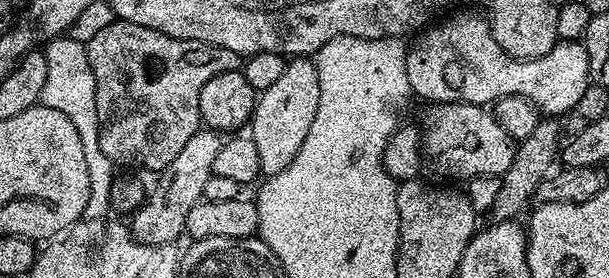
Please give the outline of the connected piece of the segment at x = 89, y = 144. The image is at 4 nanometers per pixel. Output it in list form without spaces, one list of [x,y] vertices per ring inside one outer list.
[[[59,37],[45,44],[48,78],[44,81],[41,106],[56,109],[56,113],[64,113],[64,117],[72,121],[76,133],[80,133],[80,141],[84,145],[84,161],[88,161],[88,169],[91,173],[115,170],[114,162],[104,157],[104,149],[100,149],[96,117],[96,77],[92,73],[92,65],[88,65],[85,42],[81,38],[79,40],[70,38]]]

